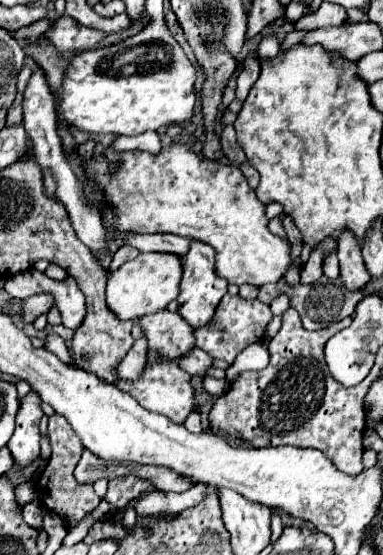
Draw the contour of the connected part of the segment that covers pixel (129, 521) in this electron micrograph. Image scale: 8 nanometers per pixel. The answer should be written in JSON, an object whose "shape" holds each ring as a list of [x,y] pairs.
{"shape":[[[143,495],[137,499],[130,501],[126,506],[125,515],[124,515],[122,522],[123,522],[123,526],[125,526],[125,529],[127,529],[127,530],[131,530],[131,528],[133,528],[133,526],[135,526],[135,522],[137,519],[137,513],[133,508],[133,504],[136,501],[138,501],[139,499],[141,499],[142,497],[143,497]]]}

